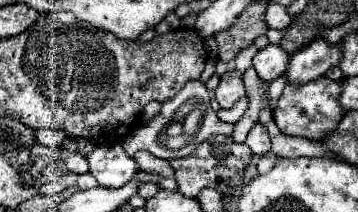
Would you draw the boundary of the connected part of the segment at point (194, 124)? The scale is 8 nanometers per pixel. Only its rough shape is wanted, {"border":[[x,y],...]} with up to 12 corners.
{"border":[[190,80],[124,140],[176,160],[212,134],[232,134],[210,106],[204,84]]}

